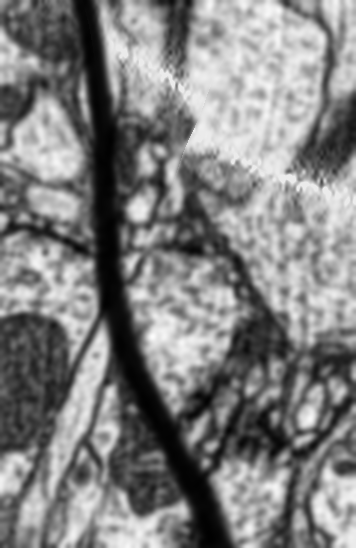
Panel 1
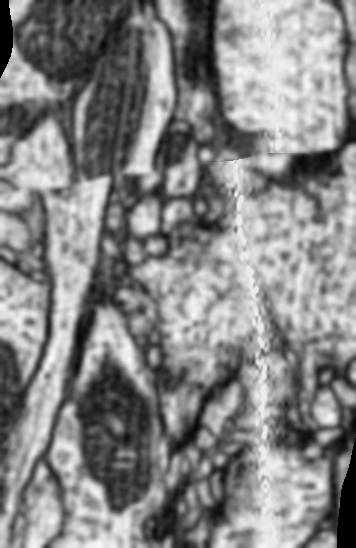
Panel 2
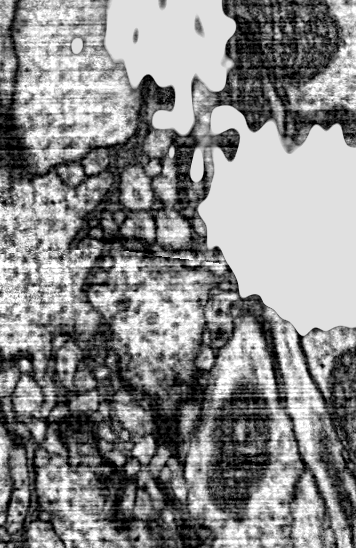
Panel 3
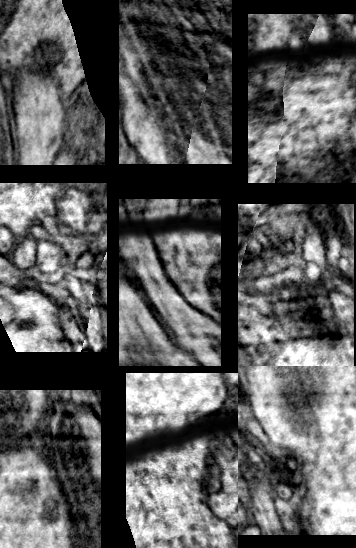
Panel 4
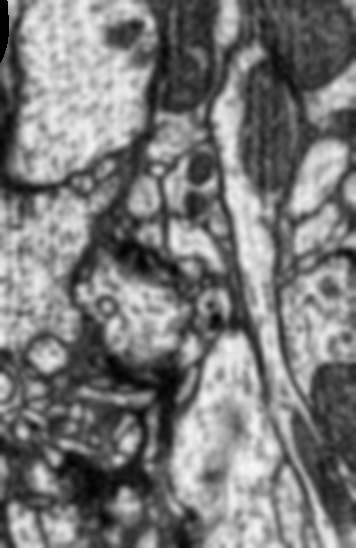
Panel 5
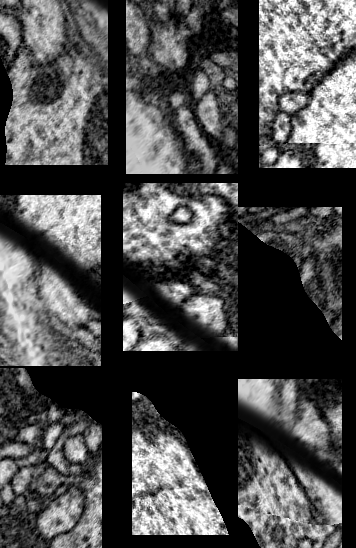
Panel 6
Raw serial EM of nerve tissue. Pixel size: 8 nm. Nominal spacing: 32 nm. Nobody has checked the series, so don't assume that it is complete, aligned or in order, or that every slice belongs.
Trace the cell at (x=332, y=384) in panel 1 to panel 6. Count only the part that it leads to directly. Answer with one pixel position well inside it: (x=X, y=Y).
(x=93, y=434)

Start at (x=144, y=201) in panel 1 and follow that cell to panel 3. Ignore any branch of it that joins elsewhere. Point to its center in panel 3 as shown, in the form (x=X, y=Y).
(x=173, y=232)

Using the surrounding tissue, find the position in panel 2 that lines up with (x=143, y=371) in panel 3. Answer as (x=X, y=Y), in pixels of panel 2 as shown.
(x=214, y=361)

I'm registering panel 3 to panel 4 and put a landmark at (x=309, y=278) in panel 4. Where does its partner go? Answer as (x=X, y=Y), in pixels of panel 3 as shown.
(x=127, y=469)

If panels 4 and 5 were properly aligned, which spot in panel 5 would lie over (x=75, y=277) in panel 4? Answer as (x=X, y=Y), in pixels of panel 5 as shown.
(x=23, y=415)

